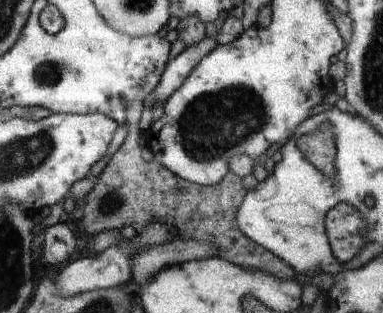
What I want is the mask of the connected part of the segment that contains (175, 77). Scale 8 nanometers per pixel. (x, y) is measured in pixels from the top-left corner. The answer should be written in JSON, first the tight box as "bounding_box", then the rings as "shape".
{"bounding_box":[152,36,217,104],"shape":[[[206,36],[206,39],[202,39],[202,43],[196,43],[188,49],[184,48],[184,51],[178,57],[174,57],[166,65],[158,85],[153,89],[152,97],[154,99],[152,101],[154,101],[154,104],[158,101],[165,103],[168,97],[184,83],[184,79],[190,75],[190,71],[196,67],[197,62],[206,54],[209,54],[217,44],[216,38]]]}

